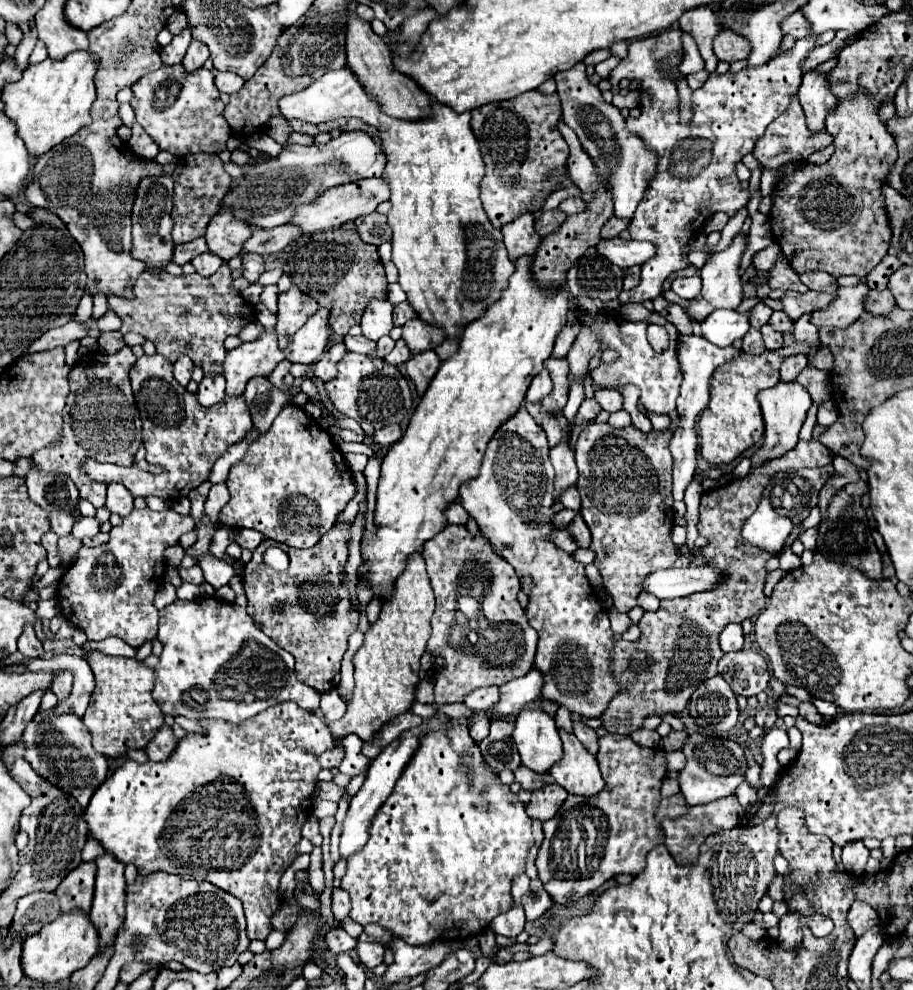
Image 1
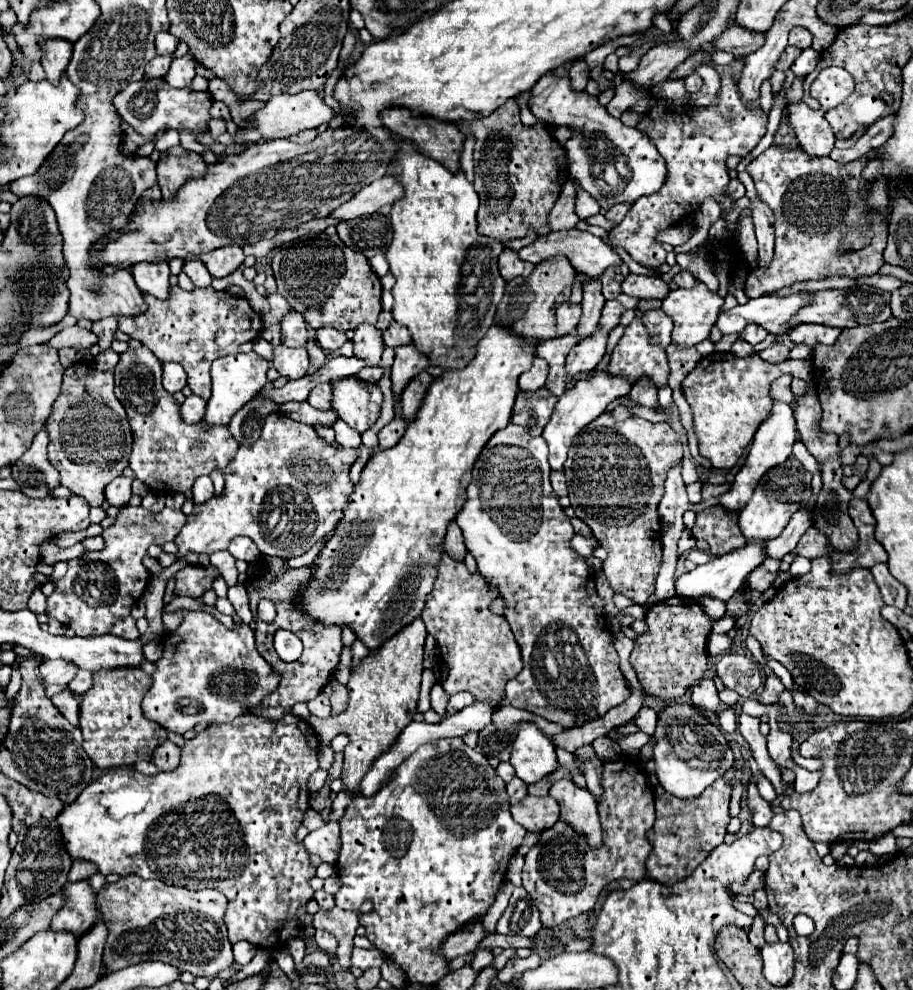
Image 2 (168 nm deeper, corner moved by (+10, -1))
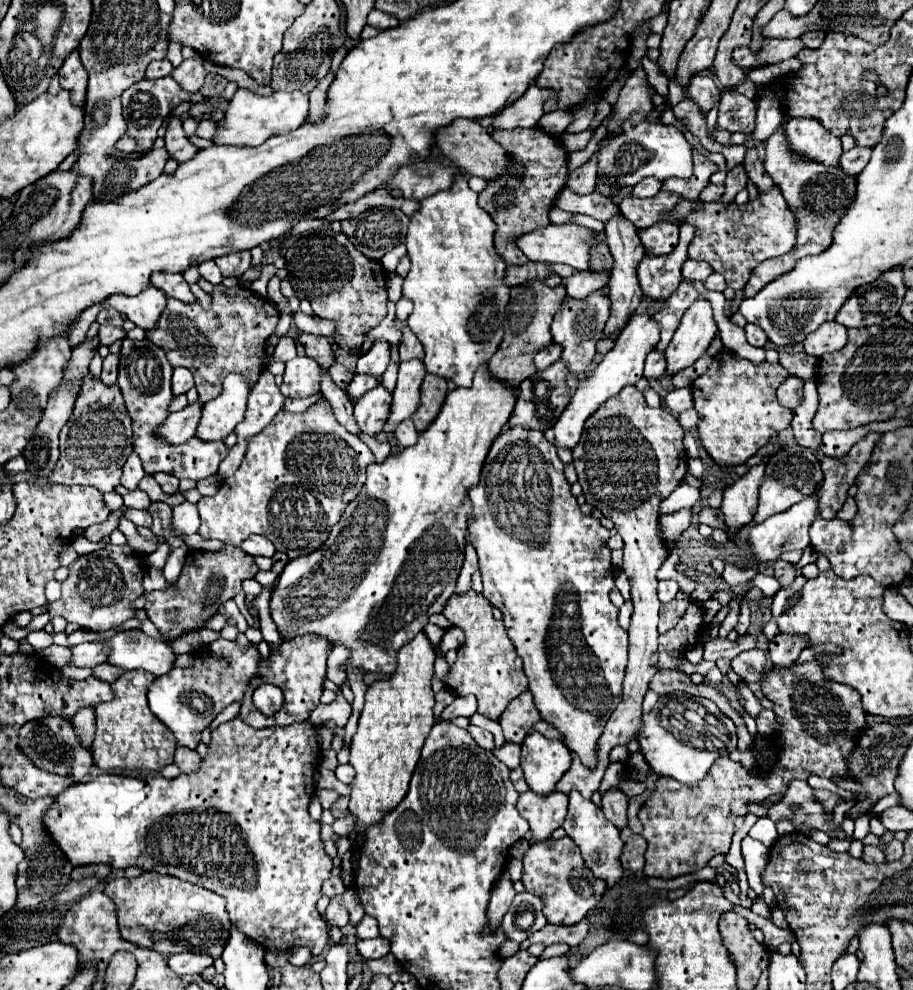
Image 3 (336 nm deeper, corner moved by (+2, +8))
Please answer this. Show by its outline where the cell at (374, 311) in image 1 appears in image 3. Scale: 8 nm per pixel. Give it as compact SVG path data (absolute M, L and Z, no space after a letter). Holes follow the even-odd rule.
M374 340L370 350L362 354L362 358L358 358L356 372L374 374L376 378L380 378L388 366L388 360L390 360L390 344L386 340Z

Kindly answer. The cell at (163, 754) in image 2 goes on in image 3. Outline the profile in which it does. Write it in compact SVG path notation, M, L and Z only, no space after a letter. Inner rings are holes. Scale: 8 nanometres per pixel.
M178 746L174 752L174 764L182 770L182 772L196 772L200 766L200 756L196 750L186 748L186 746Z

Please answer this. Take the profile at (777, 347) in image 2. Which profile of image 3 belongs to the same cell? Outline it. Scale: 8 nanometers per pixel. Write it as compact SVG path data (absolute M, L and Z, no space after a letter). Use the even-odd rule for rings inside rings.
M780 352L780 364L792 374L792 376L800 376L802 380L810 380L816 376L816 364L818 360L814 356L808 356L804 352Z

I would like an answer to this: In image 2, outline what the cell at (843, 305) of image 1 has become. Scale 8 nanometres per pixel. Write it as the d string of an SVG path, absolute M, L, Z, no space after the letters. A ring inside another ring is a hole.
M800 323L788 337L796 345L808 345L814 349L816 345L830 345L838 339L840 331L834 327L824 327L824 325L812 325L812 323Z

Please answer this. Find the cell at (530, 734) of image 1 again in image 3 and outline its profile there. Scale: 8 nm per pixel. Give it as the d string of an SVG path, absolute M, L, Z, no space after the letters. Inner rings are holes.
M530 732L522 742L522 770L528 786L538 794L554 792L560 774L572 764L570 750L560 740Z

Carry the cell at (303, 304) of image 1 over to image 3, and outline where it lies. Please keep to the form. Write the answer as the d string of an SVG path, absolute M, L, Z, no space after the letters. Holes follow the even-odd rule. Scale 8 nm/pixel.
M300 334L298 342L306 348L306 354L310 358L314 358L324 370L330 368L330 364L334 362L332 358L332 346L330 346L330 340L324 338L324 336L314 336L314 334Z

